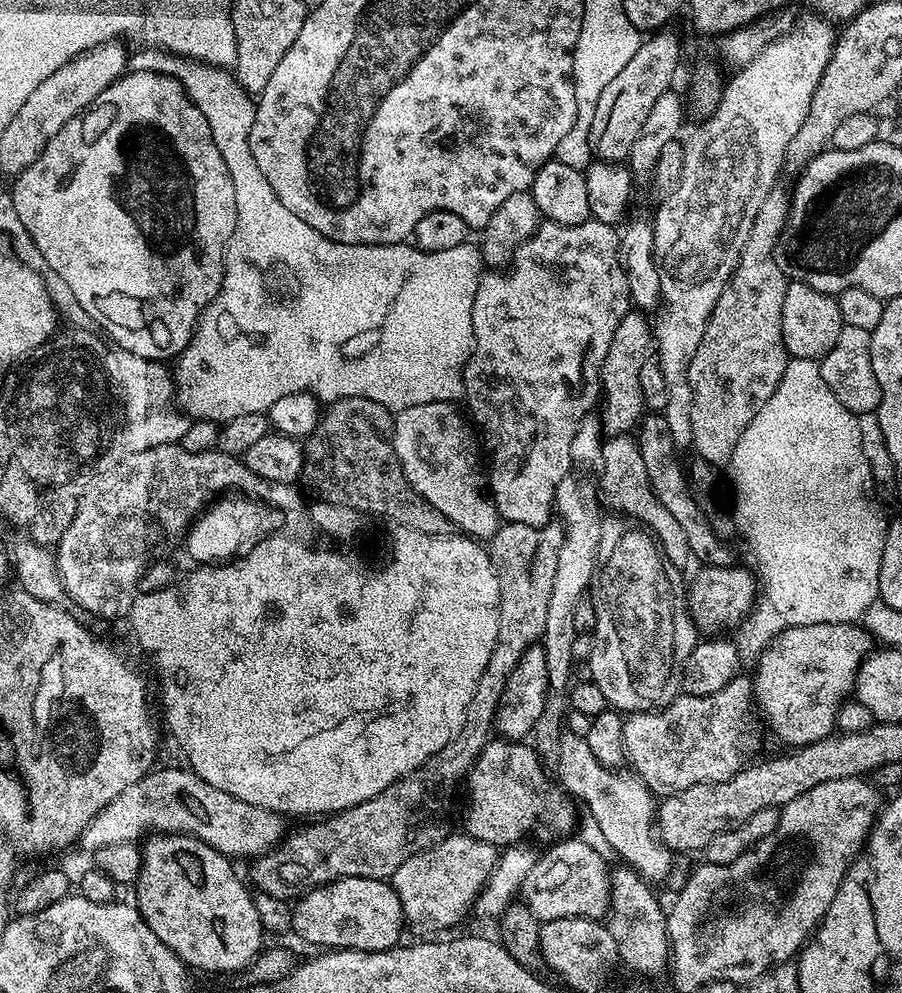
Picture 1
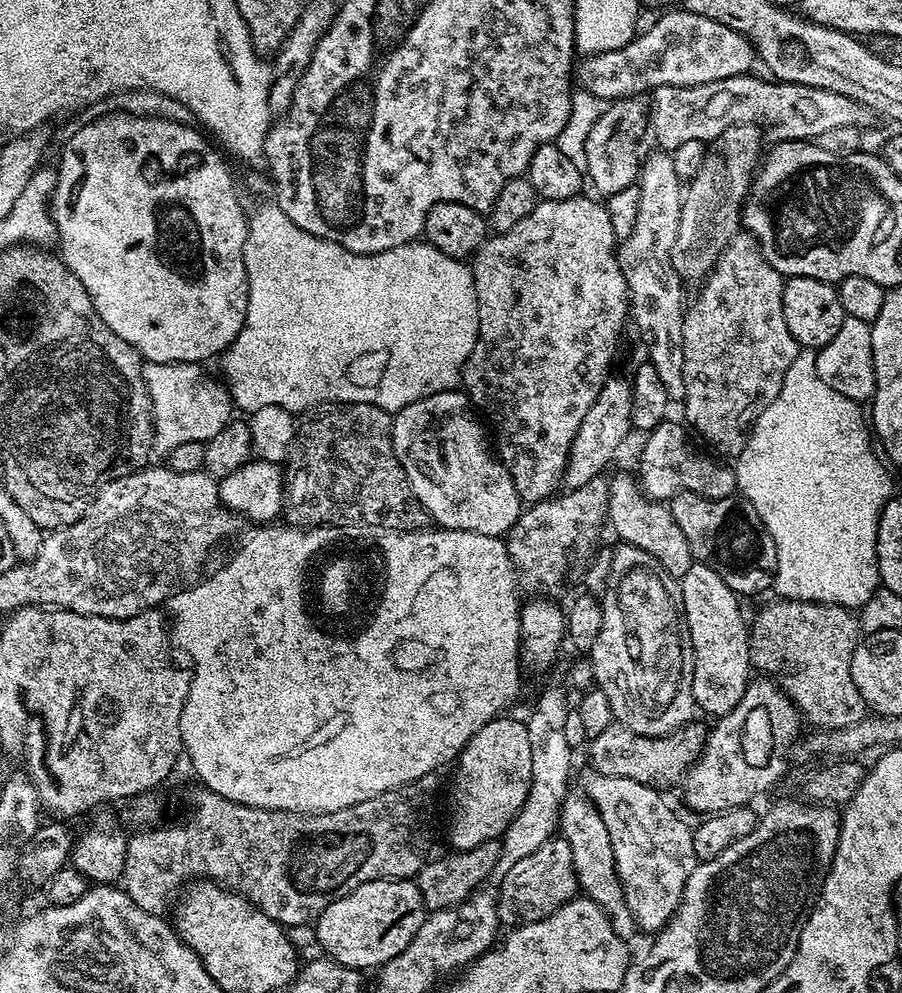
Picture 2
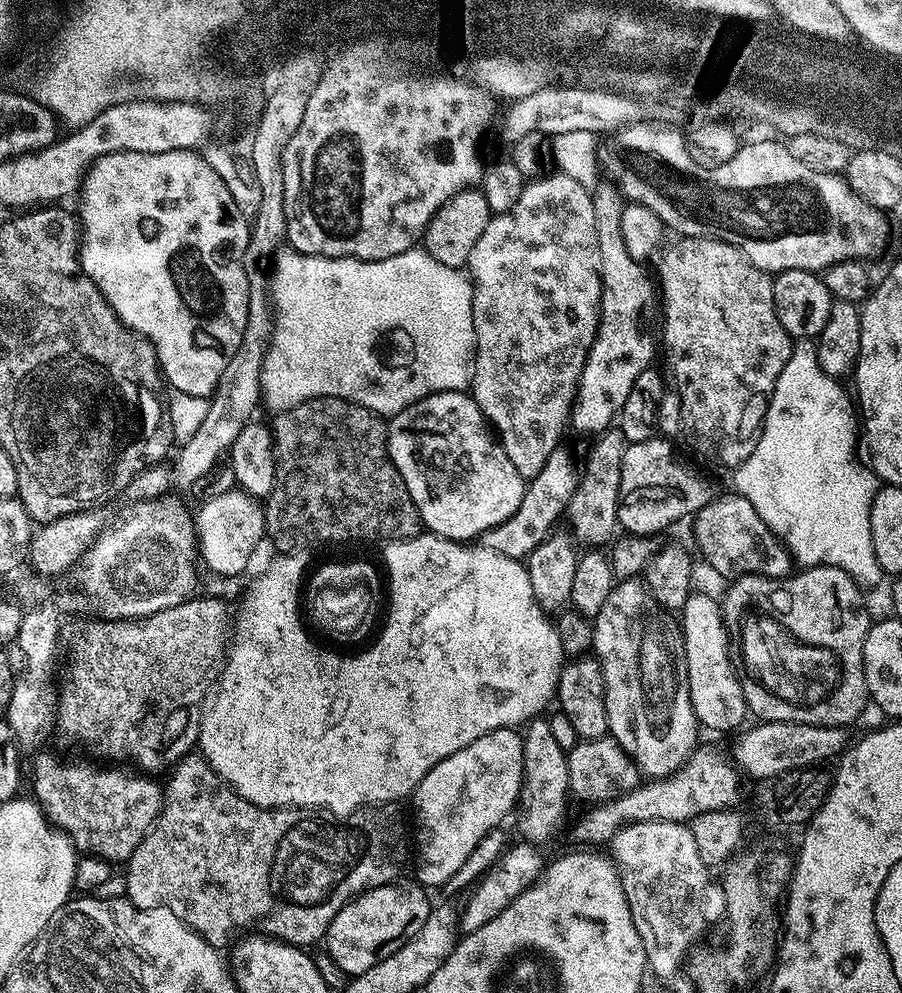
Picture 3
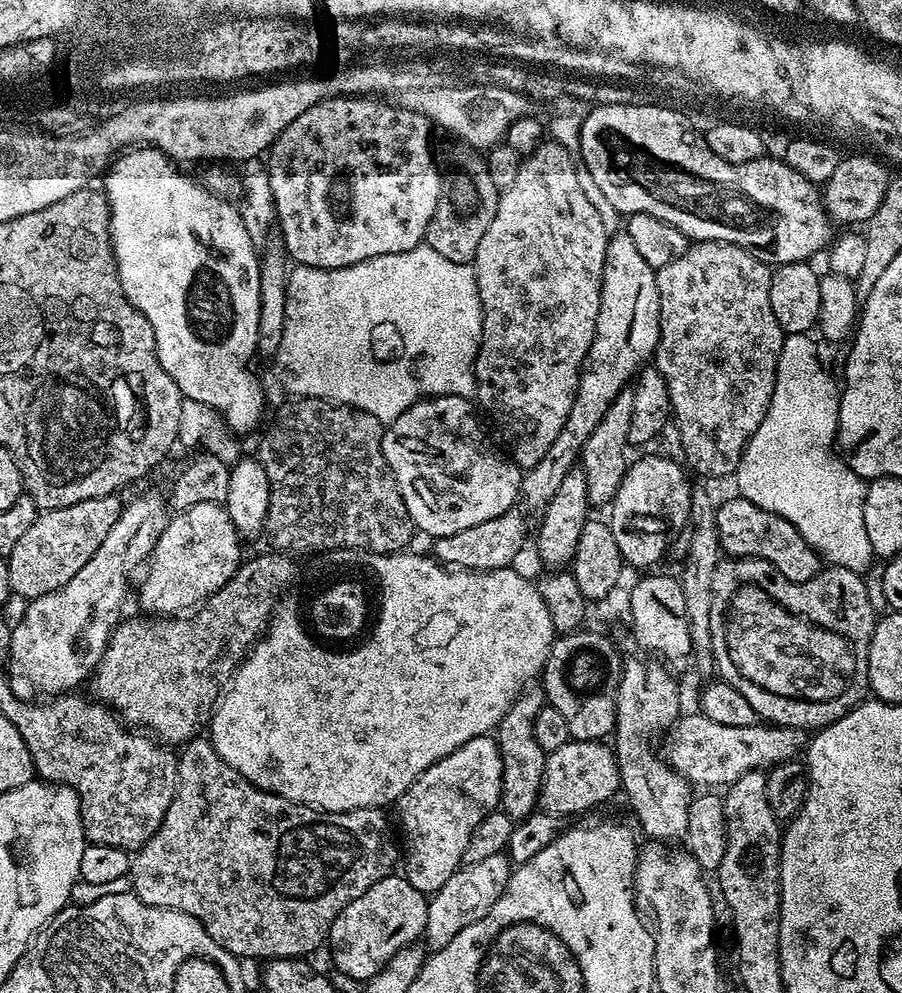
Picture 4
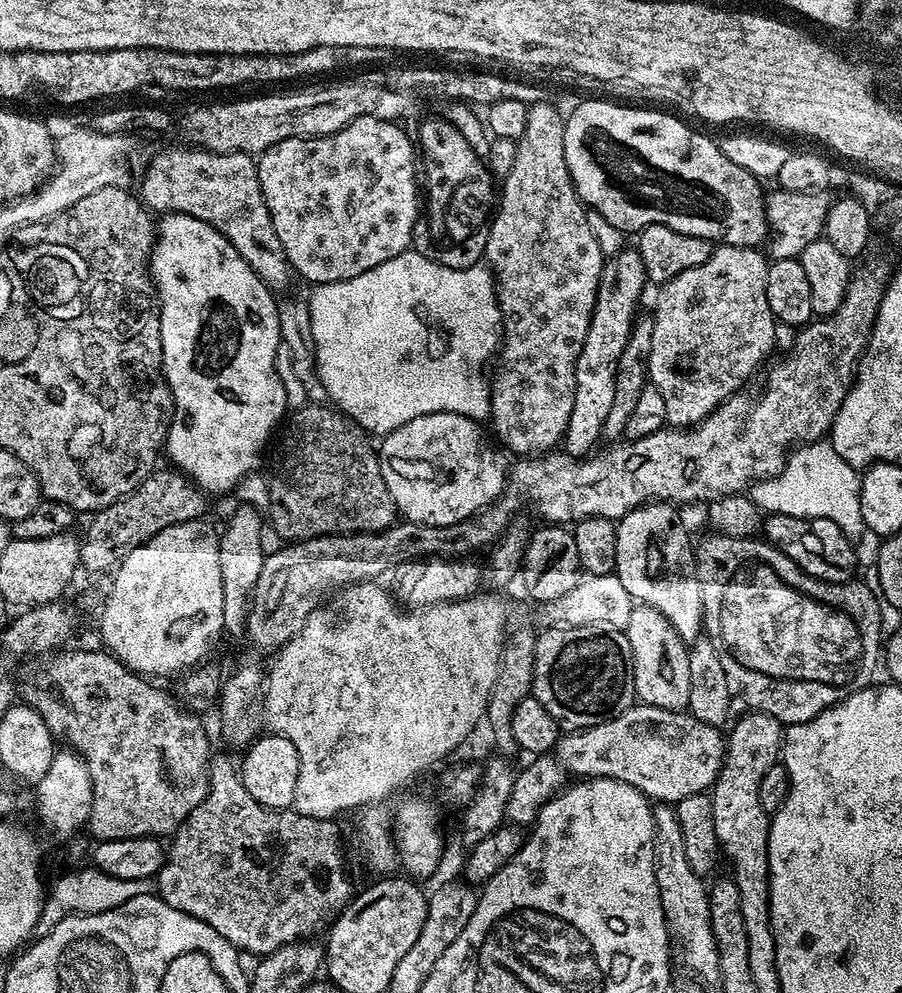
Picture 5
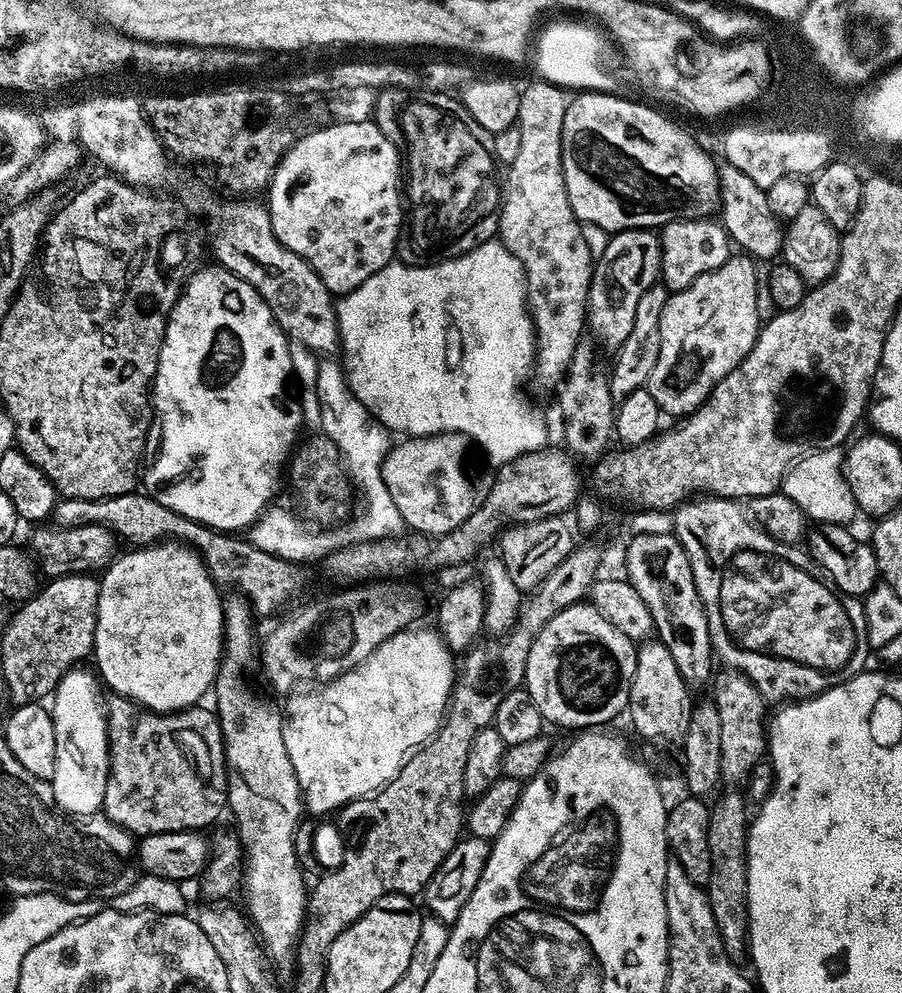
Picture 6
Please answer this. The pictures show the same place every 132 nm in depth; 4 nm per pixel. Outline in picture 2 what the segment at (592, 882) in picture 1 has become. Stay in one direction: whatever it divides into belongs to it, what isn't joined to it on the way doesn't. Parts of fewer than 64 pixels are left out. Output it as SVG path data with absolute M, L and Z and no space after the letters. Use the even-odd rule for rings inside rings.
M563 838L542 842L534 854L517 862L506 878L502 878L500 893L496 899L496 910L501 925L519 926L545 920L566 902L577 899L578 885L574 862L570 858L570 846Z

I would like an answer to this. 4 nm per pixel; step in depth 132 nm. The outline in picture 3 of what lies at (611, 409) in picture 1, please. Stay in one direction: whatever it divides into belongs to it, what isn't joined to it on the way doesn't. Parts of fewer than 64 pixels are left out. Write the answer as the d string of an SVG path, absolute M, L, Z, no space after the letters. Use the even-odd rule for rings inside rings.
M558 447L554 450L554 454L550 454L550 458L546 458L546 466L538 470L534 479L527 481L524 497L518 510L514 510L514 514L510 514L506 522L484 533L483 547L494 550L501 556L523 561L543 540L548 539L550 533L555 529L552 527L555 526L556 519L559 516L561 519L567 513L568 503L580 484L581 465L567 452L566 448Z

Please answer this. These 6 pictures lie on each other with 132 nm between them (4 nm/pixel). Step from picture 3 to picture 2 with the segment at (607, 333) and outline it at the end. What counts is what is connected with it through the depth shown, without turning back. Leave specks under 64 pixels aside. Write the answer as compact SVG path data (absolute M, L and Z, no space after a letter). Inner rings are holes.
M625 98L611 101L601 111L598 122L594 122L590 134L586 137L586 180L601 192L601 197L607 198L626 190L637 183L640 175L642 151L640 139L646 136L650 124L650 108L640 98Z

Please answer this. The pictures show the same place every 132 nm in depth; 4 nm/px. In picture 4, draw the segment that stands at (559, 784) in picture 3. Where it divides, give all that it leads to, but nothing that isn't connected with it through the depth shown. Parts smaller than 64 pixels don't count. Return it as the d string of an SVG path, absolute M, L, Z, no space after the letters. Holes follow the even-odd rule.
M532 687L514 701L510 710L506 710L500 727L494 732L494 739L502 754L502 794L500 795L502 811L516 822L537 811L540 803L540 787L544 781L546 753L535 738L535 719L546 705L546 697L543 687Z

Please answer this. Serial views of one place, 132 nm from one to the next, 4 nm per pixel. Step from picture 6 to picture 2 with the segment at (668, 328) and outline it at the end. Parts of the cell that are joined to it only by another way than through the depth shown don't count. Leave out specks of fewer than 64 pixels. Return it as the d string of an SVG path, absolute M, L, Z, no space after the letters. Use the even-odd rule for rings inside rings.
M741 230L728 243L711 272L704 277L704 289L697 294L696 301L687 305L682 326L686 384L686 396L682 403L683 419L687 427L693 433L696 431L709 444L707 447L721 457L740 457L753 424L762 410L766 410L766 406L778 398L778 390L782 390L782 378L786 378L790 362L794 362L802 350L790 334L782 314L784 282L785 277L774 270L770 262L766 262L755 238L746 230Z

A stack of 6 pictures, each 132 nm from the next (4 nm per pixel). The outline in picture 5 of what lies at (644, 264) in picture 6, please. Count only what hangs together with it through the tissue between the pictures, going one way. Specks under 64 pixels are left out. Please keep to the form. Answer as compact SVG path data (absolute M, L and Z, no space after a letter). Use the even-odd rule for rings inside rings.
M625 247L623 252L605 259L590 318L590 330L586 330L586 342L582 346L582 354L578 354L578 366L574 370L574 410L570 410L570 422L562 441L563 451L569 456L583 458L589 455L604 436L606 414L610 414L610 406L614 403L618 362L637 319L636 307L640 304L644 284L646 277L642 258L635 247Z

